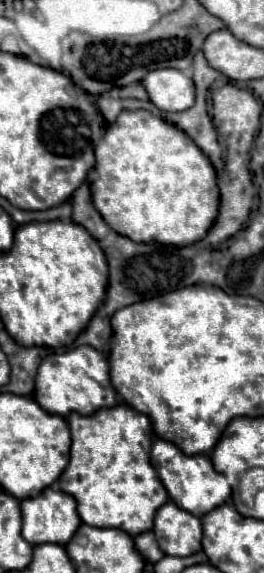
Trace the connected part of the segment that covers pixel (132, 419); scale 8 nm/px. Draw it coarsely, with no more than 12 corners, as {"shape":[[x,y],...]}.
{"shape":[[68,415],[60,489],[92,527],[152,529],[168,501],[152,421]]}

